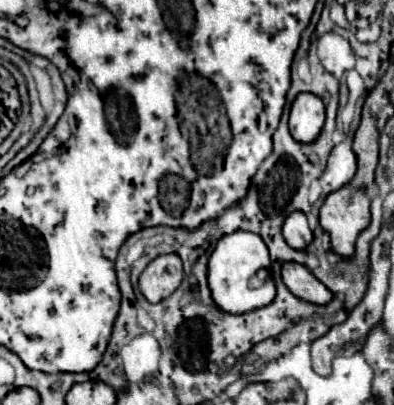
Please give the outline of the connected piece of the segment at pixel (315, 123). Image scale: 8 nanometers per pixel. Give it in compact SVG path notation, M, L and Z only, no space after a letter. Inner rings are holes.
M309 92L297 94L295 102L291 104L289 114L289 130L297 142L313 142L325 122L325 106L323 102Z

